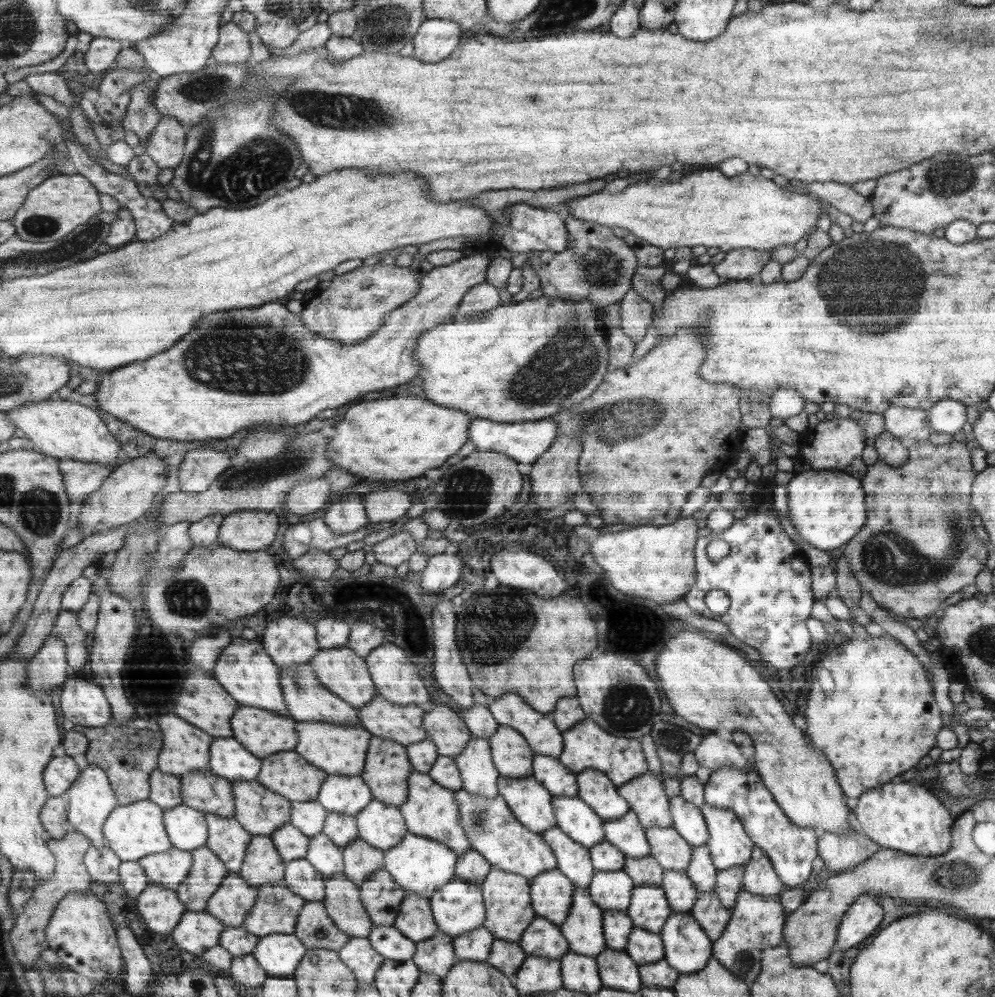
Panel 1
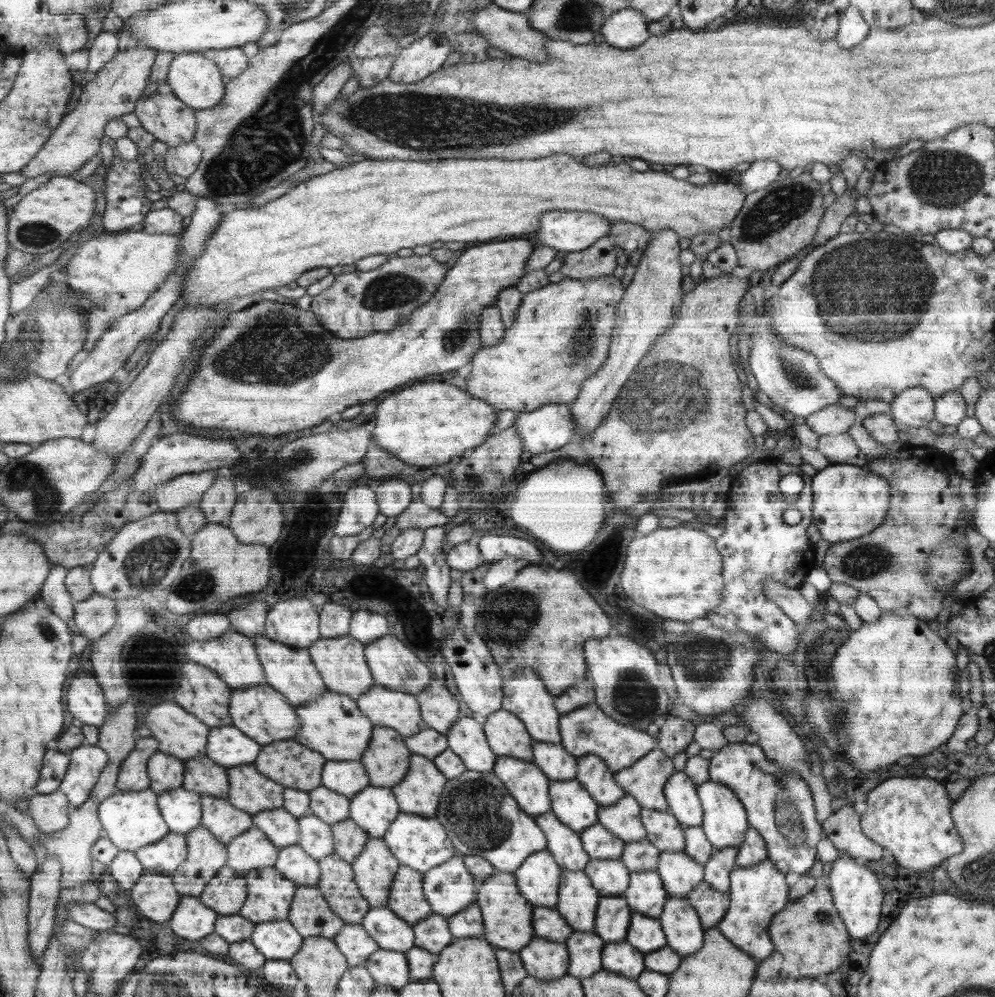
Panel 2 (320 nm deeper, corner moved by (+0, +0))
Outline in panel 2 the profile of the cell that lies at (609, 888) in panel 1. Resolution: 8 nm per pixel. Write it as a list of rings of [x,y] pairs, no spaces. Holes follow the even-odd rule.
[[[590,858],[583,871],[601,896],[624,896],[632,881],[632,873],[621,859]]]

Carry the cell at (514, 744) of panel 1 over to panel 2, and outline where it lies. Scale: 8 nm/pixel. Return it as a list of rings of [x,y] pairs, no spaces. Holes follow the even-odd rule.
[[[506,709],[493,712],[487,718],[484,730],[490,749],[498,758],[506,756],[532,763],[532,738],[521,717]]]

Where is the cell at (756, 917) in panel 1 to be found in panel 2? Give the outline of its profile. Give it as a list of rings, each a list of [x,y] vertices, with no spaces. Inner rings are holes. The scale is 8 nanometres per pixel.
[[[766,859],[751,867],[735,868],[729,874],[729,880],[730,904],[717,927],[739,949],[746,948],[750,956],[758,956],[758,960],[764,960],[774,952],[772,939],[768,934],[772,917],[788,904],[790,898],[784,873],[770,859]]]

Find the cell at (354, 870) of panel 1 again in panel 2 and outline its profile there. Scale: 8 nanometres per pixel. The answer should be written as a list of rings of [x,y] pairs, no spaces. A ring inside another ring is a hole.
[[[351,819],[332,824],[334,852],[342,860],[350,862],[359,856],[369,839],[367,832],[358,827]]]

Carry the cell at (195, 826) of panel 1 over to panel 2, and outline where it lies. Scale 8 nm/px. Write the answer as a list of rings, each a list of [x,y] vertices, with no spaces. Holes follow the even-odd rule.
[[[183,787],[174,788],[157,794],[157,803],[169,832],[185,835],[201,826],[204,809],[200,793],[188,791]]]

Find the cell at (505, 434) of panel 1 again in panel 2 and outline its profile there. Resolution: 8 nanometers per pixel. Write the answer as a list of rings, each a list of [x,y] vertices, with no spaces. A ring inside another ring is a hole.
[[[550,404],[533,412],[518,413],[513,427],[532,456],[566,446],[576,434],[572,432],[572,417],[569,405]]]

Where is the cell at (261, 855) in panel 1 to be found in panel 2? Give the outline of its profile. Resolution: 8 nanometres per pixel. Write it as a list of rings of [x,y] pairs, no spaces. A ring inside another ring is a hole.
[[[249,828],[250,832],[242,832],[238,840],[228,844],[228,863],[237,873],[242,875],[262,867],[276,866],[278,850],[272,841],[259,828]]]

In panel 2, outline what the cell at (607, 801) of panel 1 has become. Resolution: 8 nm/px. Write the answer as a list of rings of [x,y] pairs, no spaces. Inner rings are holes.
[[[596,755],[577,758],[576,779],[594,796],[600,806],[617,803],[627,794],[625,789],[617,784],[615,774],[605,761]]]

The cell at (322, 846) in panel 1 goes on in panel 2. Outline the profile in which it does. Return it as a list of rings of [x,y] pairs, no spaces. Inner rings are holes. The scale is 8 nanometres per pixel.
[[[311,814],[298,819],[298,825],[300,836],[297,844],[311,857],[320,862],[324,856],[335,853],[330,825]]]

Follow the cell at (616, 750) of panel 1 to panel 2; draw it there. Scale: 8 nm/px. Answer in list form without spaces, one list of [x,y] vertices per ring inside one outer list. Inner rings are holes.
[[[595,702],[585,704],[576,711],[564,713],[560,718],[561,745],[576,758],[596,755],[605,761],[616,774],[624,768],[633,767],[638,760],[652,750],[652,736],[642,729],[632,728],[608,716]]]

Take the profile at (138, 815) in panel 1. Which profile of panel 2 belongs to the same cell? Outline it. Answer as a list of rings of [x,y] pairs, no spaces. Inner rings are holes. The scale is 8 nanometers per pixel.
[[[147,789],[138,792],[120,792],[106,798],[99,804],[98,820],[103,835],[108,837],[120,851],[134,851],[146,845],[157,843],[169,834],[169,828],[161,816],[157,794]]]

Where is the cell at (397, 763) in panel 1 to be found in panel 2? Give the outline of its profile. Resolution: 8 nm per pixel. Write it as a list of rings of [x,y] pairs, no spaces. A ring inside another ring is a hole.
[[[374,725],[372,738],[362,754],[372,786],[394,788],[404,780],[410,768],[410,749],[395,728]]]

